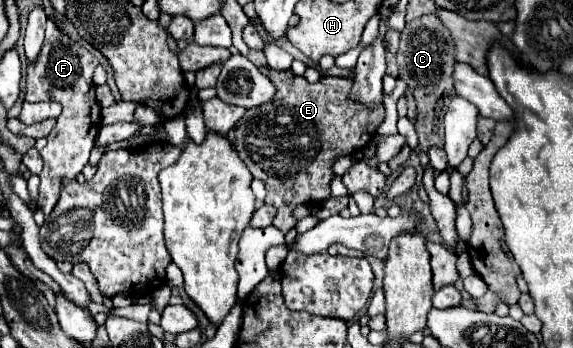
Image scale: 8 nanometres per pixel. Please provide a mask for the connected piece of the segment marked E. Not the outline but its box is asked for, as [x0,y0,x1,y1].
[227,70,385,234]

